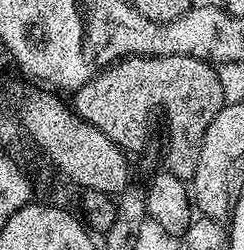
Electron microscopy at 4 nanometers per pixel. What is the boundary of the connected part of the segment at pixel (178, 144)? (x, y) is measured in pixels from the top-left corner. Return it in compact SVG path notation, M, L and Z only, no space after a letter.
M128 56L121 57L114 61L113 64L107 65L101 69L97 75L92 79L87 80L81 85L81 87L75 89L73 93L74 100L72 99L72 107L82 120L88 121L90 125L96 126L101 132L113 141L119 148L127 153L133 154L133 152L140 151L148 142L150 136L150 126L152 124L152 108L158 106L163 114L164 120L168 127L170 127L170 161L164 164L165 171L170 172L176 178L185 180L187 182L193 181L196 174L196 162L198 161L198 148L202 145L202 139L204 138L204 130L208 130L209 124L212 122L212 118L216 118L216 114L220 114L223 104L227 103L228 96L226 96L226 88L222 85L222 80L218 77L219 69L215 67L213 63L201 60L195 56Z

